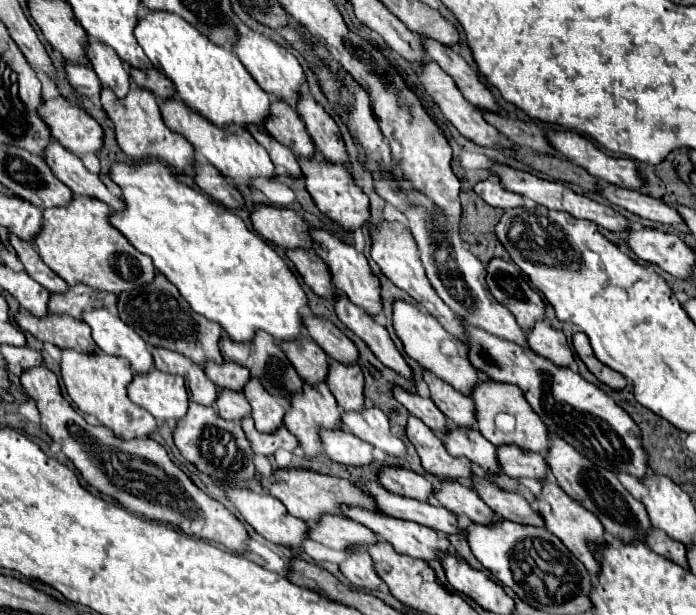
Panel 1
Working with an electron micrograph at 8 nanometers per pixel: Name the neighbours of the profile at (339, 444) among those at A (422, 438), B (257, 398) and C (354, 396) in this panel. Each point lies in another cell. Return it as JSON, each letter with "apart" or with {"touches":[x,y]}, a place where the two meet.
{"A":"apart","B":"apart","C":"apart"}

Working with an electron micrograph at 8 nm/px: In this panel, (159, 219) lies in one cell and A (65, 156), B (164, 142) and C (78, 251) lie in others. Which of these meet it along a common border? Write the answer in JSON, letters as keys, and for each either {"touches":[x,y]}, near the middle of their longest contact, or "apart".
{"A":{"touches":[123,206]},"B":{"touches":[153,158]},"C":{"touches":[131,243]}}

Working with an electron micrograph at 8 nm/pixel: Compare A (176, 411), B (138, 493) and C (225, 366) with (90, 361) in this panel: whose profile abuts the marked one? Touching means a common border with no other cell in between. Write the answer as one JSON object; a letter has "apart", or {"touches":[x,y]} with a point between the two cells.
{"A":{"touches":[136,403]},"B":{"touches":[120,437]},"C":"apart"}

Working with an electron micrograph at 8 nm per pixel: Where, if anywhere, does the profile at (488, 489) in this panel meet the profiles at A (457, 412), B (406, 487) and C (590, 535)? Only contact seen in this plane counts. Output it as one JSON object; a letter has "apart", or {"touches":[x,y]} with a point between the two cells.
{"A":"apart","B":"apart","C":{"touches":[539,515]}}

